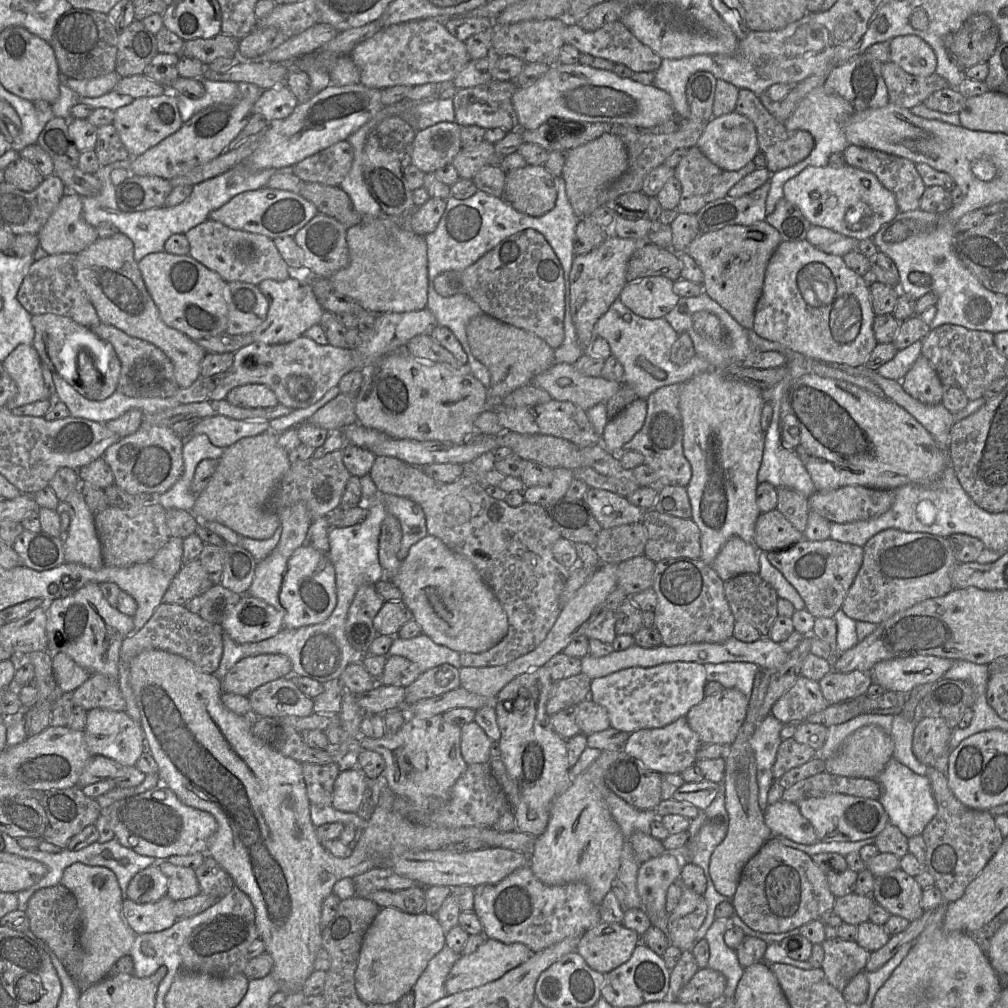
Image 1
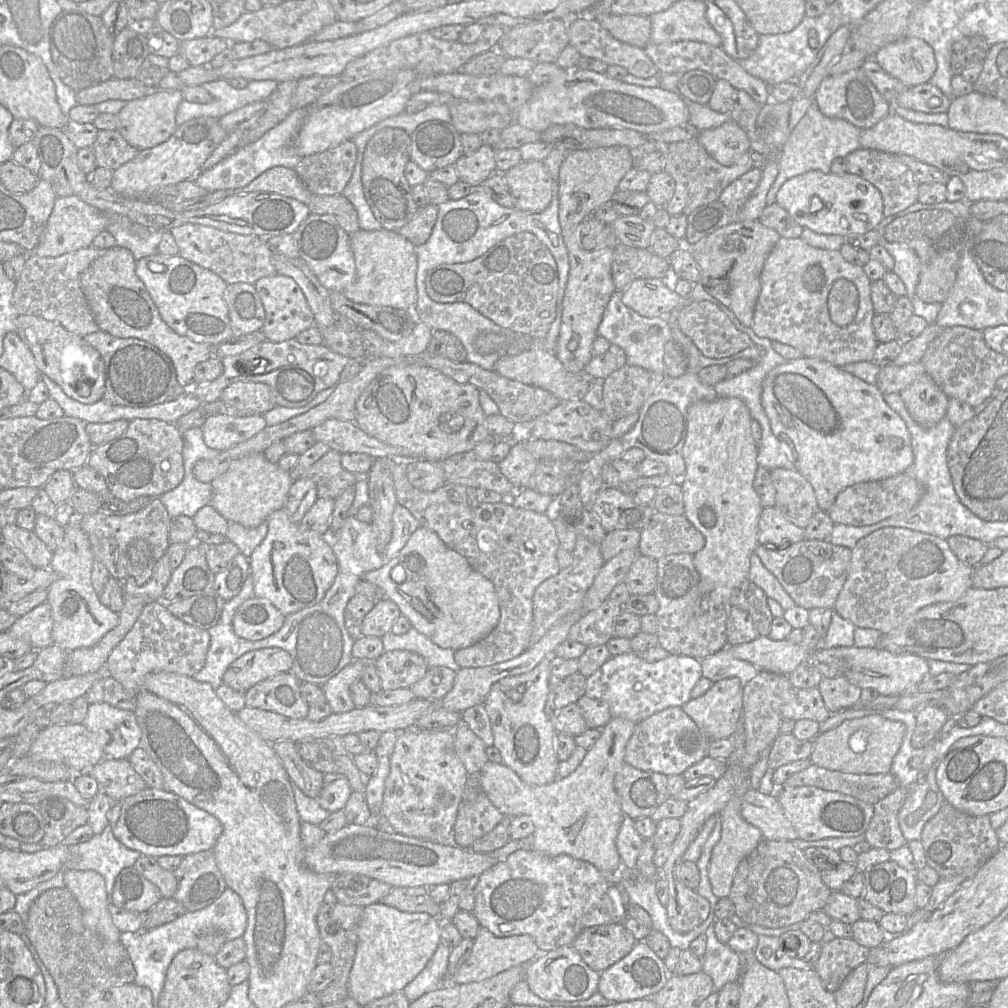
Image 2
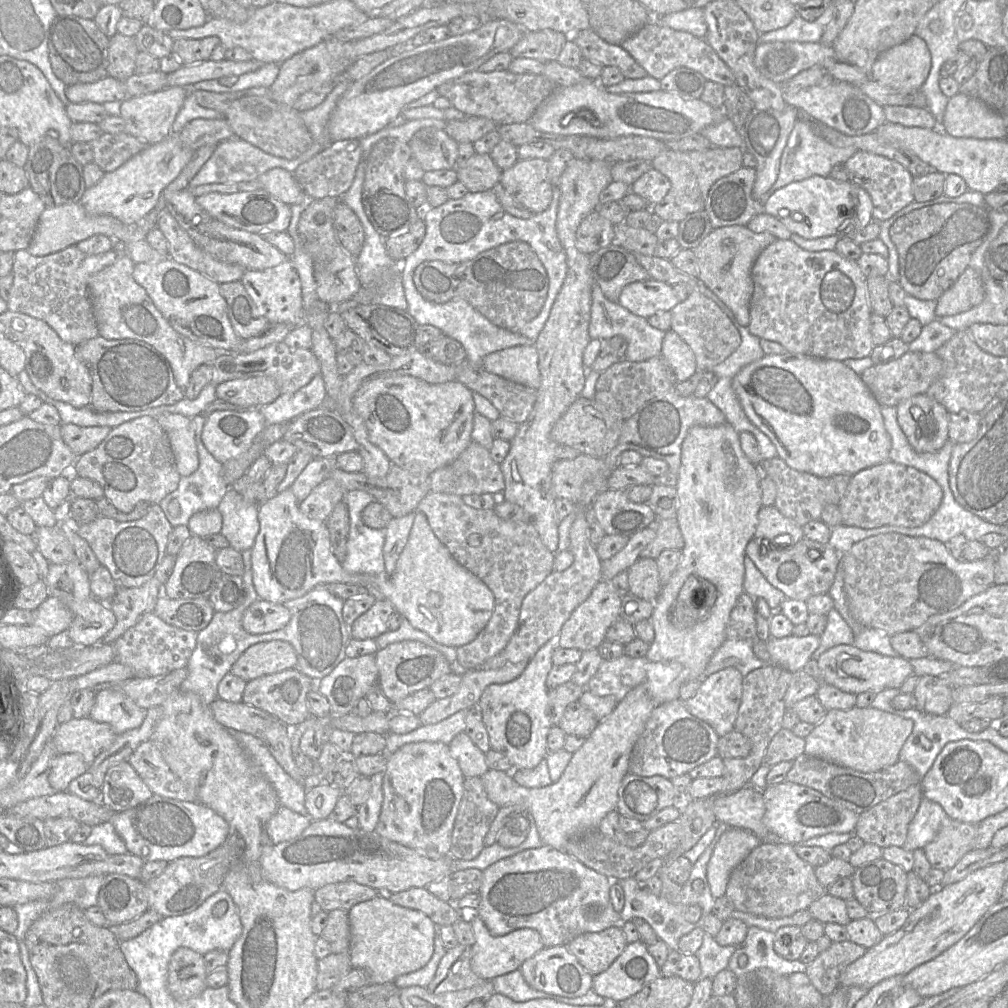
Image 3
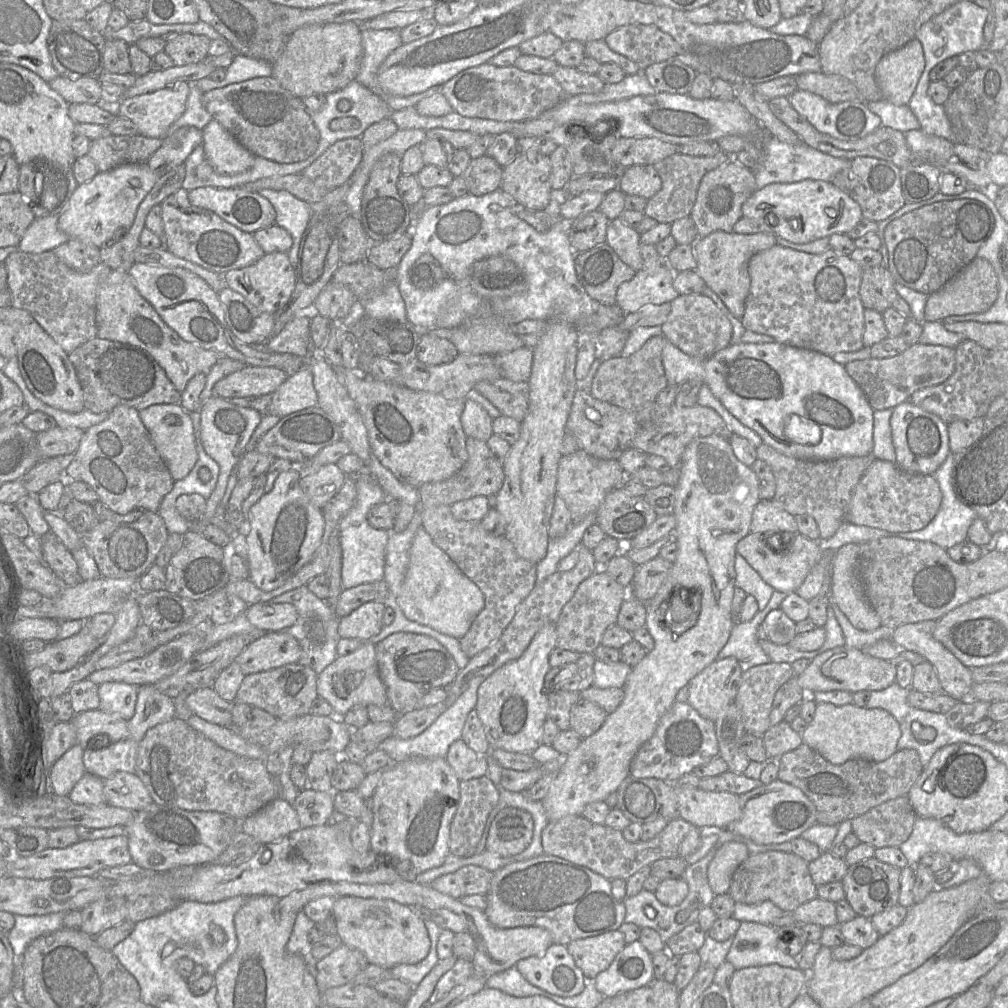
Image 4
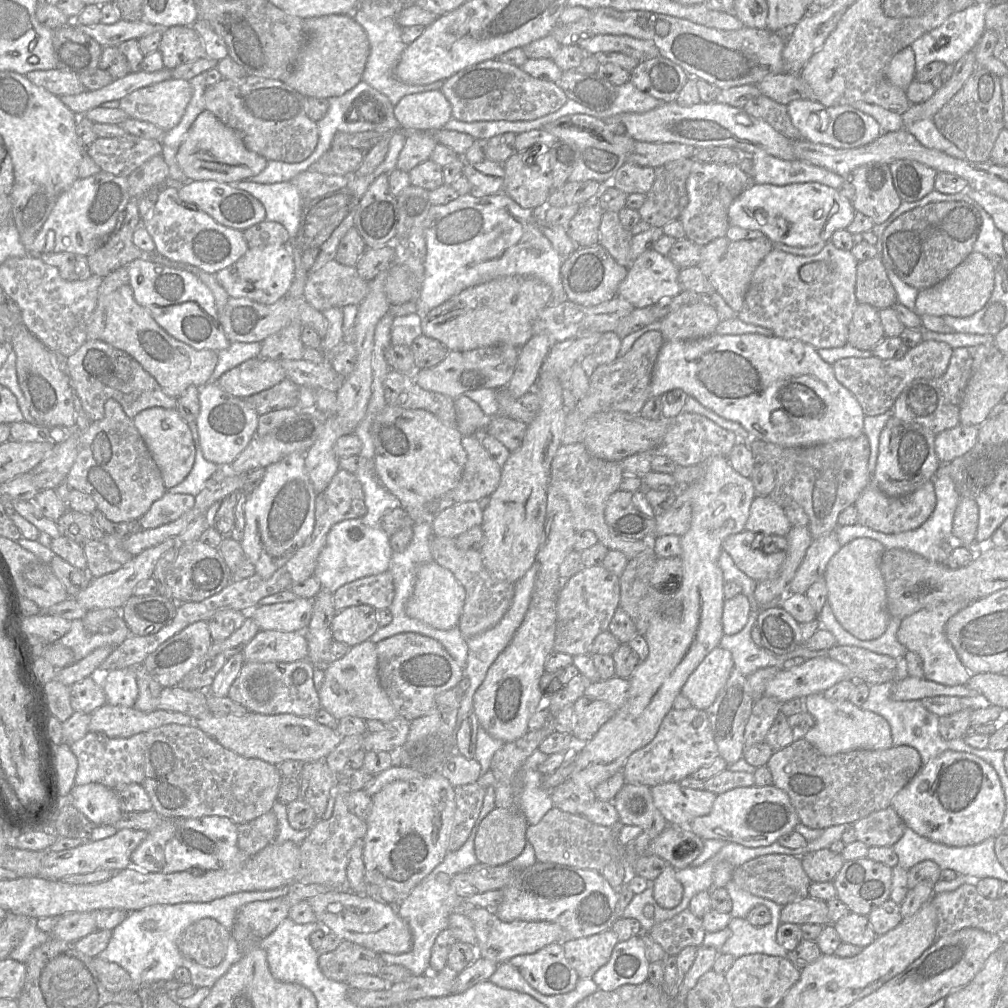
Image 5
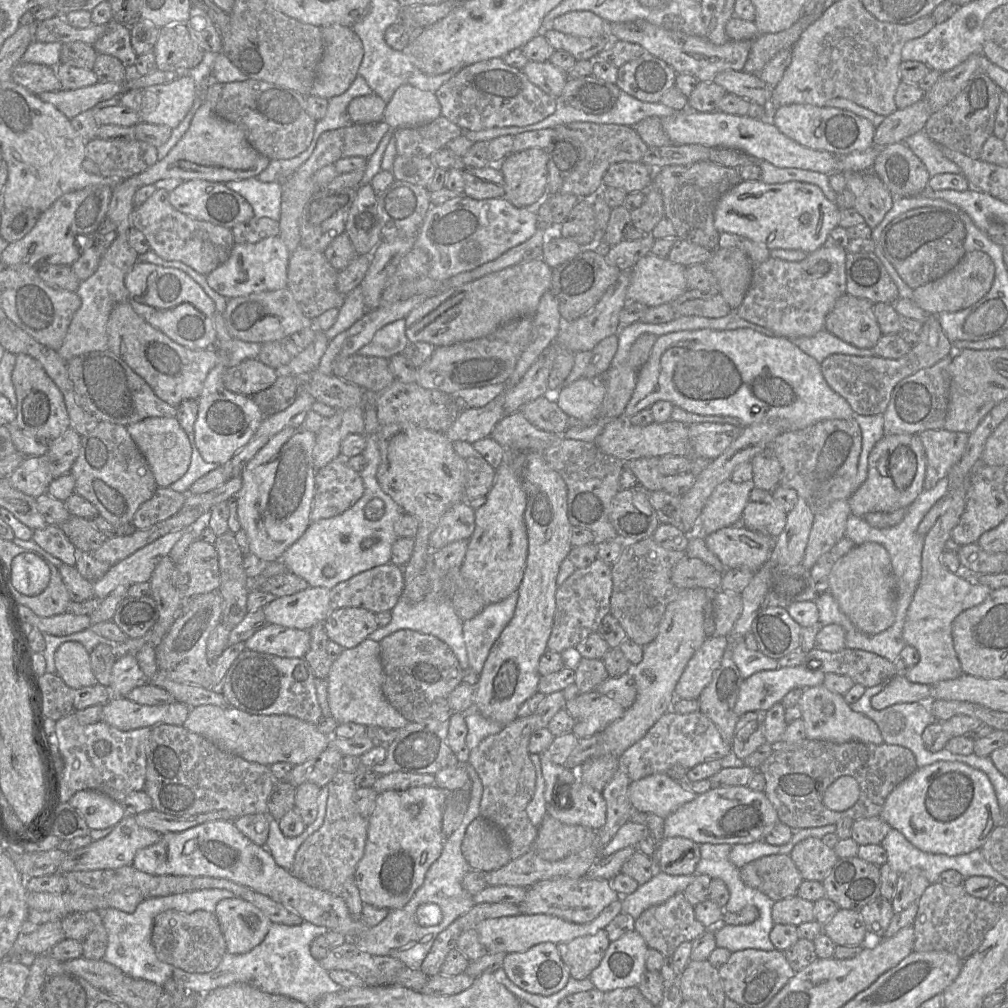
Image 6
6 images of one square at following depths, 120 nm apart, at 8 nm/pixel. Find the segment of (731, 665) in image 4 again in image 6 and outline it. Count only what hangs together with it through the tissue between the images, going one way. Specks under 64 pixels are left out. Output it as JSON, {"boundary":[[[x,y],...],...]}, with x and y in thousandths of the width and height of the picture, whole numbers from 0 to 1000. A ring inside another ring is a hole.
{"boundary":[[[706,630],[697,637],[682,658],[670,681],[671,693],[692,693],[713,663],[722,641],[722,632]]]}

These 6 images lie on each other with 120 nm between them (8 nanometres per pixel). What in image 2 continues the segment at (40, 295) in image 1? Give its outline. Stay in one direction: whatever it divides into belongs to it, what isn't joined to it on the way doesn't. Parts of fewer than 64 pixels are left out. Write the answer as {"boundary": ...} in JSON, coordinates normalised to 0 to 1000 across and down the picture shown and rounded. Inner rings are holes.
{"boundary":[[[89,244],[57,255],[39,255],[35,251],[28,251],[13,290],[13,302],[18,311],[58,319],[68,329],[78,333],[99,327],[81,289],[78,276],[105,248]]]}

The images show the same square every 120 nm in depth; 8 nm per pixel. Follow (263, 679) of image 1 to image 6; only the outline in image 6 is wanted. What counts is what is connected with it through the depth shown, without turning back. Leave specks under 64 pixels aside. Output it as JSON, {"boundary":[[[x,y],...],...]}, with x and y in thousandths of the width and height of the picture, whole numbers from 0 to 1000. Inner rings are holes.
{"boundary":[[[265,619],[243,637],[243,643],[281,653],[302,653],[308,643],[307,625]]]}

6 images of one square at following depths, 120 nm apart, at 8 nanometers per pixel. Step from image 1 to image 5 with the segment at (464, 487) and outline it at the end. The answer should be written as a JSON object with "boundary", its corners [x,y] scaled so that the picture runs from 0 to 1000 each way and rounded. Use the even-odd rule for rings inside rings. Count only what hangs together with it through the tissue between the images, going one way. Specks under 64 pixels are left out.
{"boundary":[[[430,532],[428,535],[427,545],[430,552],[430,556],[437,562],[447,566],[451,571],[451,573],[454,575],[454,577],[461,584],[461,589],[462,589],[461,596],[455,614],[455,618],[453,620],[459,632],[462,635],[466,634],[470,631],[473,631],[489,623],[492,619],[494,619],[494,617],[498,614],[498,612],[501,610],[501,608],[504,606],[504,604],[507,601],[510,592],[511,579],[503,575],[492,572],[480,562],[478,557],[478,551],[475,546],[455,545],[452,542],[450,534]]]}

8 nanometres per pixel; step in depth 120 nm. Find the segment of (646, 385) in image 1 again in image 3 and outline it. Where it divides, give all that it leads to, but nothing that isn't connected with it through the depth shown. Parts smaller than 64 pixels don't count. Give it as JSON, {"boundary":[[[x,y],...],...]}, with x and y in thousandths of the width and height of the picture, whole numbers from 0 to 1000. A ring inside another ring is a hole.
{"boundary":[[[591,281],[587,283],[586,295],[586,315],[583,325],[586,336],[604,337],[612,332],[619,334],[623,339],[619,355],[626,359],[637,359],[656,352],[660,333],[658,327],[646,323],[641,315],[627,312],[613,300],[603,298]]]}

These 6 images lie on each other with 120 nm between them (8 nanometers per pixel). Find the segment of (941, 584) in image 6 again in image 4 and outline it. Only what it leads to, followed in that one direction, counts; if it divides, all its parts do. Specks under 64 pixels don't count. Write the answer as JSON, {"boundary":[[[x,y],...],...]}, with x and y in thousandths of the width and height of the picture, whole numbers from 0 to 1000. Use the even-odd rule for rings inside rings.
{"boundary":[[[919,615],[909,618],[901,618],[891,621],[886,626],[886,638],[893,645],[901,645],[916,651],[924,658],[930,668],[937,688],[950,695],[969,695],[960,691],[966,679],[963,664],[955,660],[935,638],[927,634],[926,626],[929,615]]]}

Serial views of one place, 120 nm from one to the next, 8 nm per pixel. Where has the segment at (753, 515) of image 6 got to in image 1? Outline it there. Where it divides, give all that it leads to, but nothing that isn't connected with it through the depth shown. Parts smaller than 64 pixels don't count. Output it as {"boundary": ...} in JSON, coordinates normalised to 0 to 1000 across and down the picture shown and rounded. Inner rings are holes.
{"boundary":[[[771,504],[755,508],[751,514],[748,541],[757,547],[776,547],[797,534],[798,530],[792,527]]]}

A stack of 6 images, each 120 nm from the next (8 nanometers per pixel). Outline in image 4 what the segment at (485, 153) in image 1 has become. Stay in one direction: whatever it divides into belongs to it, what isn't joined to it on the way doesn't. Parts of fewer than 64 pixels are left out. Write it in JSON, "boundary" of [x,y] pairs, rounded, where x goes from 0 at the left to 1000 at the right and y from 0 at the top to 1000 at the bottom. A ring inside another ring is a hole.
{"boundary":[[[482,153],[467,158],[457,176],[462,181],[465,192],[478,194],[497,188],[498,173],[499,166]]]}

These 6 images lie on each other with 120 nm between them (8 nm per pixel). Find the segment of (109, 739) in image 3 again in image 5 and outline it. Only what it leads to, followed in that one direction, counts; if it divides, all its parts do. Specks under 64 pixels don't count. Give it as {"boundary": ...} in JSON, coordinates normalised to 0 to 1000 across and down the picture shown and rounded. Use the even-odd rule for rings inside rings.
{"boundary":[[[104,697],[90,707],[87,725],[107,732],[126,732],[165,718],[192,719],[190,714],[179,706],[160,703],[142,706],[133,701]]]}

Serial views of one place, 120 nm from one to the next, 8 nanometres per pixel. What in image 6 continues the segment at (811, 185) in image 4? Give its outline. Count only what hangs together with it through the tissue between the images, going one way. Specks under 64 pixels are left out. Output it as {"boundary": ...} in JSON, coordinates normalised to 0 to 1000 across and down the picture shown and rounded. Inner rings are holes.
{"boundary":[[[735,180],[711,200],[708,225],[713,231],[741,236],[763,248],[795,248],[801,252],[813,246],[825,227],[831,224],[833,207],[822,199],[815,188],[804,182],[784,180],[760,183]]]}

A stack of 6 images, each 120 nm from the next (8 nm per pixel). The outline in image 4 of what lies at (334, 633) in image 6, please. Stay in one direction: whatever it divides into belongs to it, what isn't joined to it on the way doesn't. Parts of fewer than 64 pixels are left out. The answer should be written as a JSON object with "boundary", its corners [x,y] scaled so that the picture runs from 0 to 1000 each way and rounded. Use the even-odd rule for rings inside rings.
{"boundary":[[[364,597],[344,611],[336,614],[335,629],[338,633],[365,636],[376,629],[380,621],[382,597]]]}

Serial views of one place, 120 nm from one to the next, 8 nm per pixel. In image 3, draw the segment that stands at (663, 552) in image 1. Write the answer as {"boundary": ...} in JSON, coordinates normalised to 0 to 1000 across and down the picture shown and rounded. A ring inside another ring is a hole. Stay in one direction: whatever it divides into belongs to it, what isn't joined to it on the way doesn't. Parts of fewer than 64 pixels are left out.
{"boundary":[[[652,514],[648,522],[650,523],[651,532],[636,548],[635,554],[652,555],[658,546],[677,546],[679,535],[671,514]]]}

